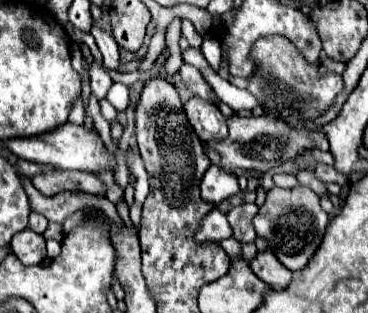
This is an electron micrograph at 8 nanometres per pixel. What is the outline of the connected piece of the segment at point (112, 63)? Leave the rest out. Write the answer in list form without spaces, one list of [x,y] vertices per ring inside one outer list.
[[[95,23],[91,25],[91,35],[95,37],[99,51],[103,53],[103,63],[105,63],[105,67],[117,71],[119,65],[121,65],[121,61],[119,61],[119,47],[117,47],[113,35],[107,33],[107,31],[103,31],[103,29],[99,29]]]

